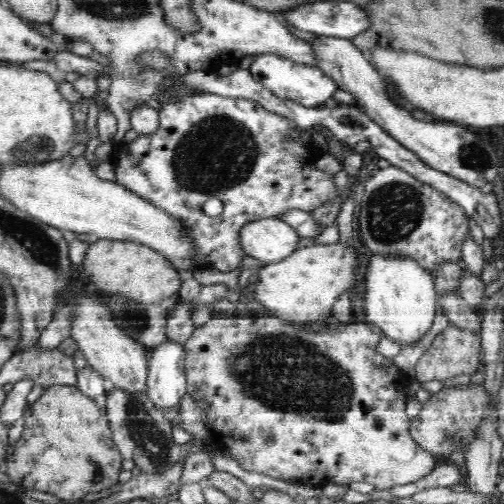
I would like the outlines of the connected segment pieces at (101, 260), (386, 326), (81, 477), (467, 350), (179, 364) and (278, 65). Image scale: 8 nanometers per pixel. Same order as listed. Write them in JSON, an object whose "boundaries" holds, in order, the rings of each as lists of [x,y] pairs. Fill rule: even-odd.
{"boundaries":[[[[98,239],[87,250],[81,270],[80,276],[84,281],[99,292],[119,292],[142,303],[160,304],[164,299],[178,296],[181,292],[182,278],[173,261],[141,243]]],[[[373,255],[366,275],[365,313],[368,324],[383,332],[401,348],[419,349],[434,326],[439,298],[435,279],[414,260],[384,259]]],[[[53,386],[30,406],[31,415],[25,419],[14,454],[6,456],[6,473],[15,484],[78,503],[86,494],[118,483],[123,458],[115,448],[105,409],[73,386]]],[[[451,324],[431,340],[431,345],[418,362],[415,377],[420,383],[429,380],[446,382],[456,376],[471,376],[481,368],[481,337],[470,335],[468,331]]],[[[164,337],[150,348],[148,399],[165,409],[176,405],[187,391],[186,359],[189,358],[185,342]]],[[[274,53],[257,55],[254,57],[250,69],[253,77],[268,90],[307,107],[316,107],[324,103],[340,89],[338,83],[316,64],[304,64],[300,60],[292,60],[288,56],[278,56]]]]}

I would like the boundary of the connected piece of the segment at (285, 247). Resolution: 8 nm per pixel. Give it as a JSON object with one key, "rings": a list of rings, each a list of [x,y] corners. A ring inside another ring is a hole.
{"rings":[[[281,218],[262,219],[242,230],[245,251],[266,265],[282,262],[300,250],[301,238],[302,234]]]}

